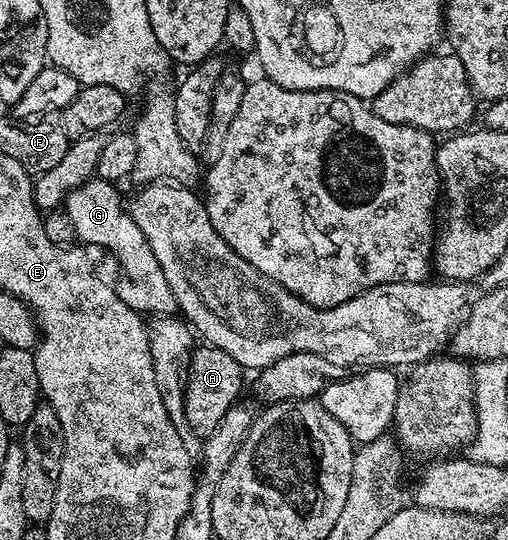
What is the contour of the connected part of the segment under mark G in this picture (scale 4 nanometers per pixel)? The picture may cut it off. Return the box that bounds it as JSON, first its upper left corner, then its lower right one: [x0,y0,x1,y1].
[66,176,178,316]

